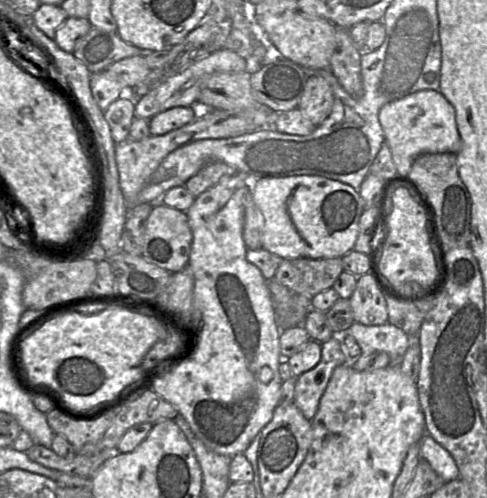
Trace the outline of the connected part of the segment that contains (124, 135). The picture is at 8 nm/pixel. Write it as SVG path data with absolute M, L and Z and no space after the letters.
M126 94L111 103L103 112L115 144L126 141L129 138L130 126L135 118L134 110L135 99Z

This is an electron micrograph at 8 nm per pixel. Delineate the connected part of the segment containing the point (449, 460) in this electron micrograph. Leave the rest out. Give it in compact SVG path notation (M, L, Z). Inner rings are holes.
M427 433L420 441L419 457L428 462L445 482L460 479L452 455Z

